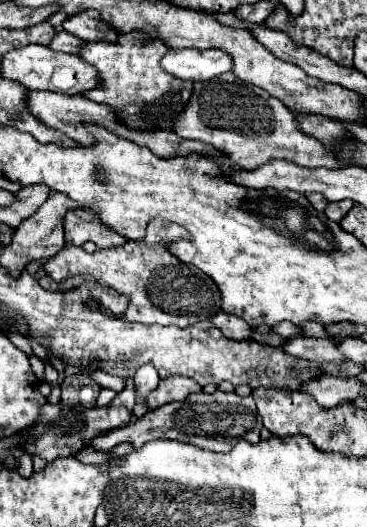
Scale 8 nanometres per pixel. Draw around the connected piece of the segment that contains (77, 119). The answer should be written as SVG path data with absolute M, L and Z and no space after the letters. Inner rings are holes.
M27 91L27 95L25 95L25 105L27 105L29 113L35 115L43 125L47 125L49 129L57 129L57 131L65 133L67 137L71 137L71 139L77 141L77 143L79 143L79 139L81 139L81 143L87 143L87 145L93 143L91 135L83 129L83 123L101 125L101 127L105 127L105 129L111 131L111 133L127 135L127 137L129 137L127 129L117 121L115 111L113 111L109 105L105 105L105 103L95 103L95 101L91 101L91 99L83 97L83 95L61 95L61 93L53 93L53 91Z

